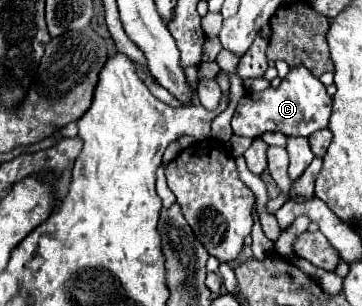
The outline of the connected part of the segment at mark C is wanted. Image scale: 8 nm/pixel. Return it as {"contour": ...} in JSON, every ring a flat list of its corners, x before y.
{"contour":[[305,65,291,67,287,77,281,81,277,89,253,93,246,91,241,97,237,111,233,115,231,127,235,135,257,139,267,131,281,131,285,135,301,135,309,137,311,133,325,129,331,117,331,105,333,99,327,95,325,85,305,69]]}

